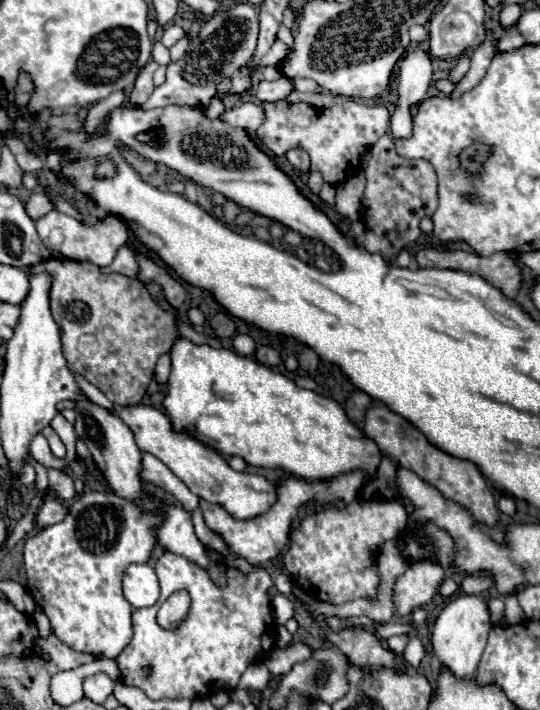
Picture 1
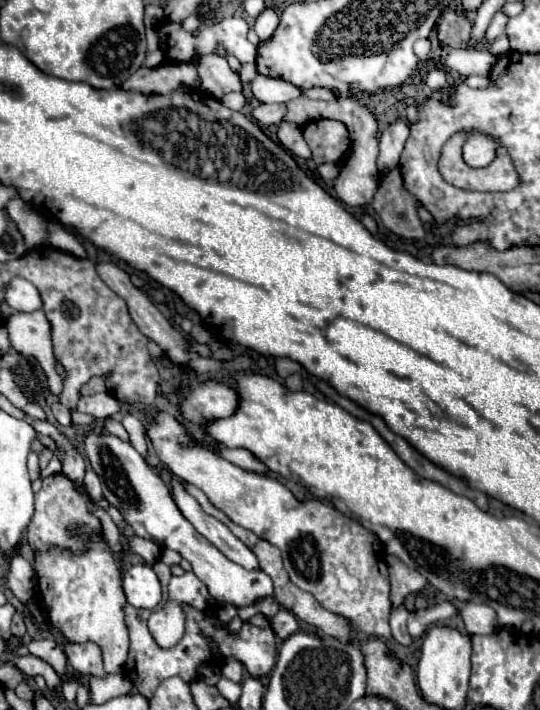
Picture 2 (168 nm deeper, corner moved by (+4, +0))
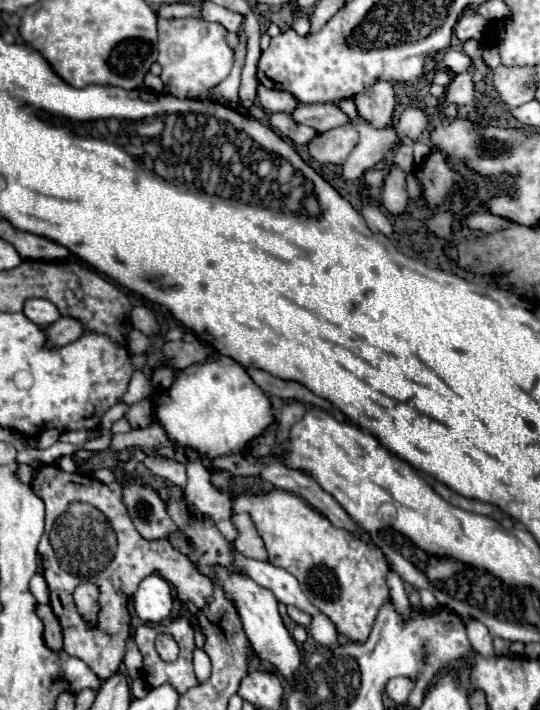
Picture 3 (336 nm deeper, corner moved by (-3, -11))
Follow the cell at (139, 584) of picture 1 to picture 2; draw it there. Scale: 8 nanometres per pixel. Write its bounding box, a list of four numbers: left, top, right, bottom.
[124,563,160,609]

